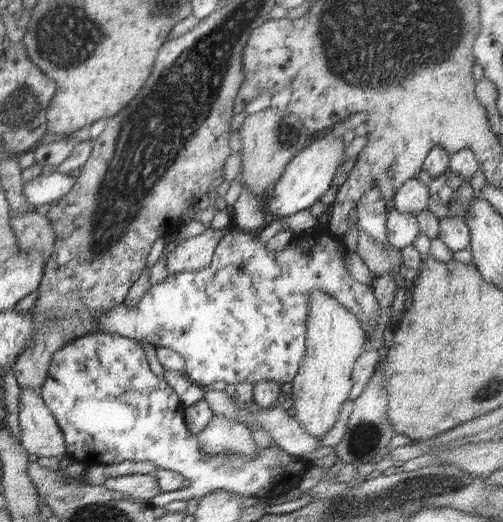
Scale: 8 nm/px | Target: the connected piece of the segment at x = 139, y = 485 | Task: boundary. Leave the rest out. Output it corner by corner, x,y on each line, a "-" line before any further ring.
153,474
109,477
104,487
112,492
123,493
126,499
147,503
161,493
159,483

